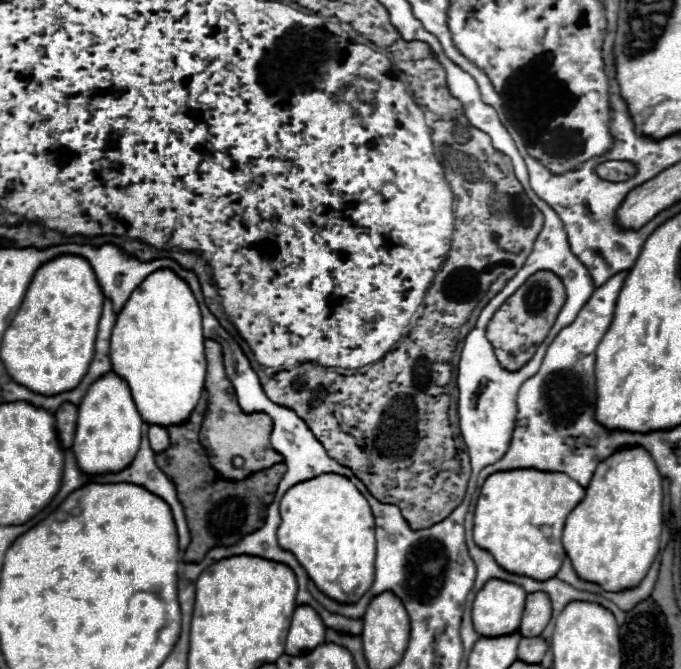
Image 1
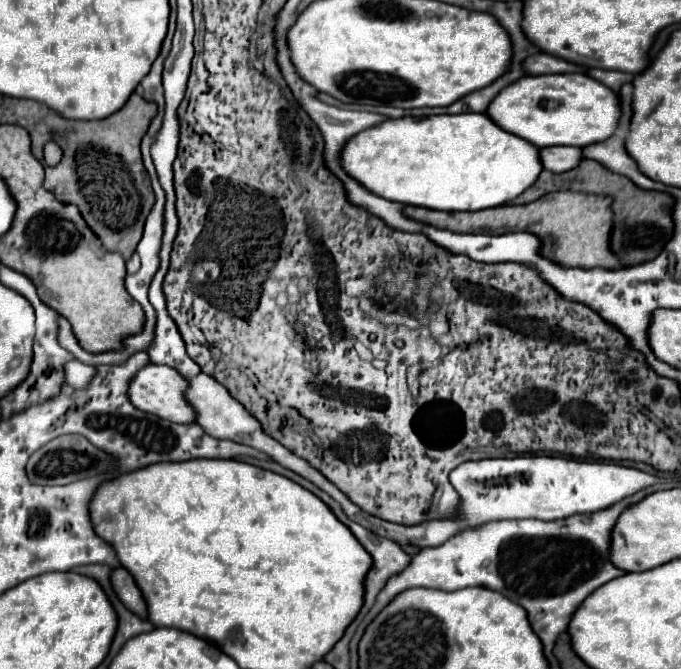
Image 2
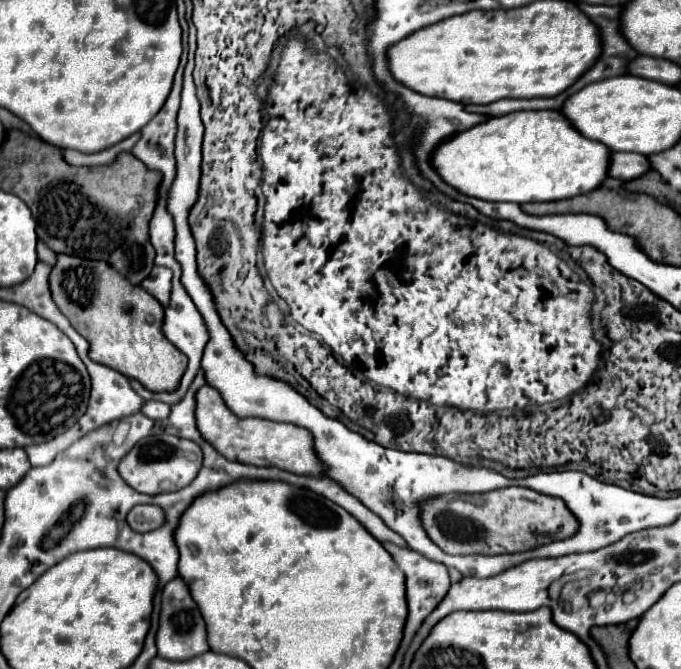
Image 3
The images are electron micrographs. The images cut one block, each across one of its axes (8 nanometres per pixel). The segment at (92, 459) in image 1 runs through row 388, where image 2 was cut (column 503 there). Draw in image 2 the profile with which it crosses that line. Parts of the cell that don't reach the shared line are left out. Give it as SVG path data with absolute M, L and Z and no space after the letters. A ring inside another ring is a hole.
M580 72L550 74L550 76L524 76L524 80L516 80L514 84L506 86L502 90L502 94L490 102L490 108L486 110L486 114L502 130L506 130L514 136L520 136L538 148L546 148L546 146L578 146L578 148L584 148L586 144L602 142L614 134L616 124L618 124L618 96L610 88L600 84L598 80L590 78L588 74L580 74ZM550 100L558 102L558 106L552 110L546 108L546 102L550 102Z

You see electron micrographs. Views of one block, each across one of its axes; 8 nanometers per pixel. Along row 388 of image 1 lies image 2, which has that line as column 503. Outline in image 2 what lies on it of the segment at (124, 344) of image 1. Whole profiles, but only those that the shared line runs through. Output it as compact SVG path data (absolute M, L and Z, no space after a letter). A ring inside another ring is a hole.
M486 114L470 116L406 116L398 120L384 120L352 136L340 154L344 172L360 182L372 194L410 206L430 210L484 210L500 206L520 196L534 184L538 174L538 148L530 142L498 128Z

